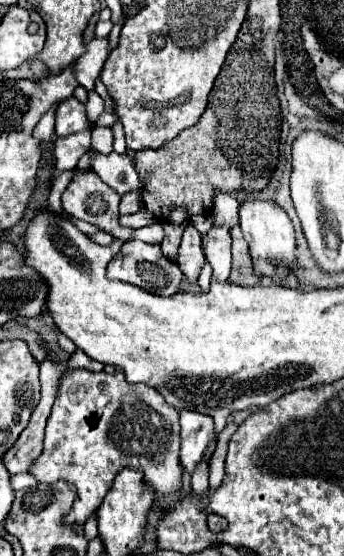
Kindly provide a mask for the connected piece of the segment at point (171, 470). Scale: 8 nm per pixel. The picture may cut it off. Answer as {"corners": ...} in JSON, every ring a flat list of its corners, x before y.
{"corners":[[73,369,65,375,65,381,61,383,57,401,53,403,51,415,47,419,45,427,45,439,43,439,43,451,37,459,33,459,33,465,29,467,29,475,37,479,37,483,57,483,65,481,69,485,75,485,75,501,71,511,63,517,63,525,67,527,81,527,85,521,99,509,105,493,113,485,117,473,123,467,129,469,141,469,143,485,151,487,153,493,163,495,177,495,181,489,181,463,179,463,179,447,181,447,181,433,179,433,179,411,165,405,165,399,155,389,149,389,147,385,131,385,125,381,125,375,121,371,107,375,105,371,93,373,87,369]]}

